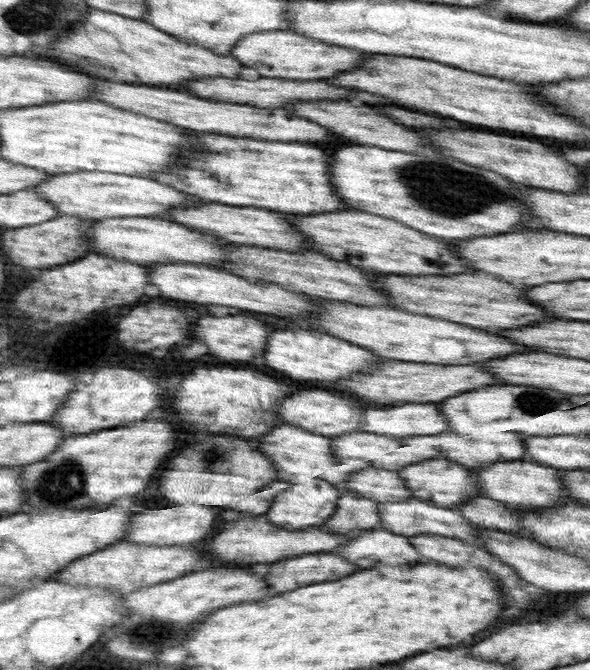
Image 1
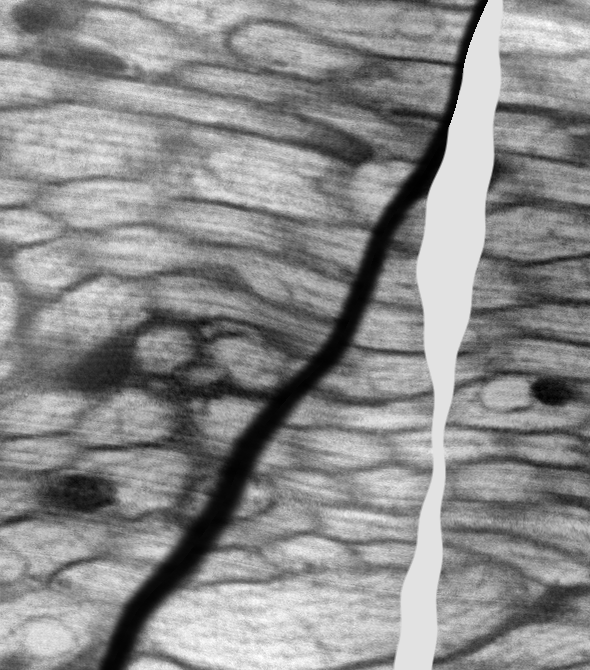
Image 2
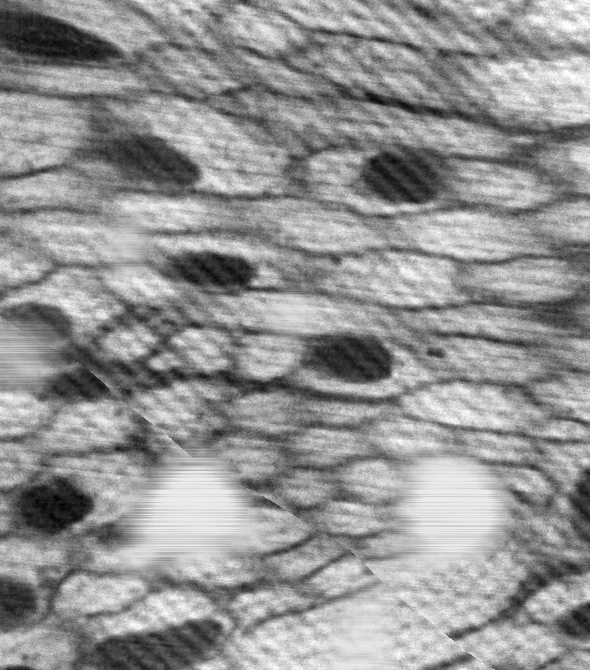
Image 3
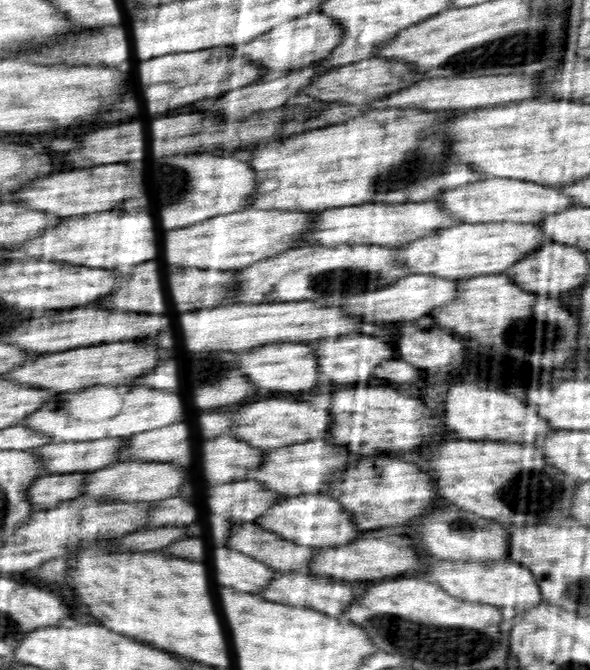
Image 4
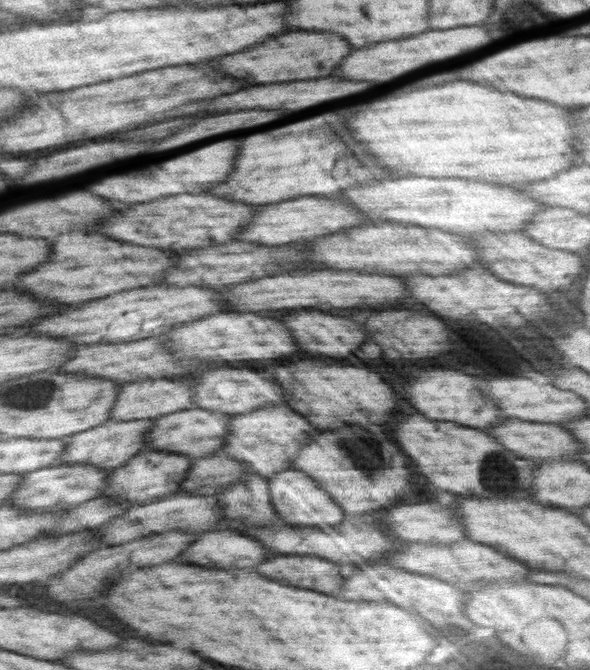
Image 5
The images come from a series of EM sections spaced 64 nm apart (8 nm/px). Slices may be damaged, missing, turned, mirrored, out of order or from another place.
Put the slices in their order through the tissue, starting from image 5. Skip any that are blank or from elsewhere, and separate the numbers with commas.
5, 1, 2, 4, 3

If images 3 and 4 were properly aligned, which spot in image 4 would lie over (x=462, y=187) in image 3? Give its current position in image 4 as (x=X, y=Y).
(x=136, y=192)

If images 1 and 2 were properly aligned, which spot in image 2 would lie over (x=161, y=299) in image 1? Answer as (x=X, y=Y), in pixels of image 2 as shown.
(x=174, y=314)

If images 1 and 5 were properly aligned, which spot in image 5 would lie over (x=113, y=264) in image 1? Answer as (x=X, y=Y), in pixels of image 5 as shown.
(x=465, y=283)

